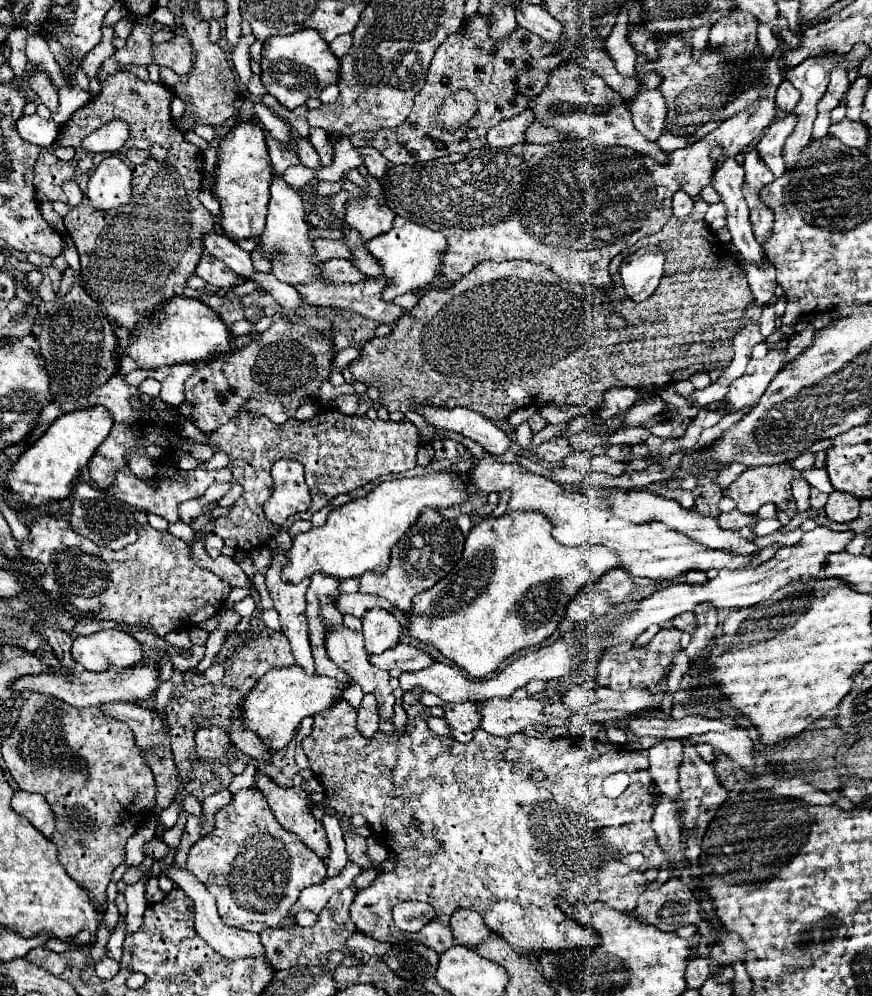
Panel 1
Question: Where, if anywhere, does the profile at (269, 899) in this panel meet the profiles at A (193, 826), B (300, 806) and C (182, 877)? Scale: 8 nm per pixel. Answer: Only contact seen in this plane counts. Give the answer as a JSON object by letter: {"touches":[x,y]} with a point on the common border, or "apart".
{"A":{"touches":[196,842]},"B":{"touches":[289,830]},"C":{"touches":[213,898]}}

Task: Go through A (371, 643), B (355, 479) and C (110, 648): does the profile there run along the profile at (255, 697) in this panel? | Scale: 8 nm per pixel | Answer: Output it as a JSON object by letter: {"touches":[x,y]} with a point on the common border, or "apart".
{"A":"apart","B":"apart","C":"apart"}

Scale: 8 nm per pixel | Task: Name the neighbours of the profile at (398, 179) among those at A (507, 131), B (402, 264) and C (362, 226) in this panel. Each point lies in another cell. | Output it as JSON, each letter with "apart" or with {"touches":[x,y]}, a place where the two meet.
{"A":{"touches":[506,146]},"B":{"touches":[431,230]},"C":{"touches":[384,198]}}

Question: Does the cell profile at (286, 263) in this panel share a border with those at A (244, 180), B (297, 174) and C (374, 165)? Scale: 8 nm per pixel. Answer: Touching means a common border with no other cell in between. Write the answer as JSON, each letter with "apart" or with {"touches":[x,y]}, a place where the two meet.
{"A":{"touches":[267,206]},"B":{"touches":[289,184]},"C":"apart"}

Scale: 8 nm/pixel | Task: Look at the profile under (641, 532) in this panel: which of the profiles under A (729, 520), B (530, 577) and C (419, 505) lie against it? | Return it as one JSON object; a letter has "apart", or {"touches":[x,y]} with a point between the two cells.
{"A":"apart","B":{"touches":[560,542]},"C":{"touches":[467,483]}}

